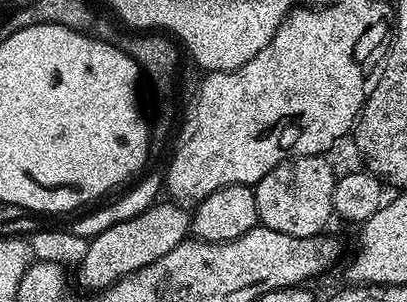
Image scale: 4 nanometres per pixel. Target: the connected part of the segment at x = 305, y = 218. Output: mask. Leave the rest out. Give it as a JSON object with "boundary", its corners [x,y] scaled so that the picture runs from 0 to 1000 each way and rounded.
{"boundary":[[[791,513],[717,520],[710,533],[688,536],[622,616],[636,735],[668,765],[698,765],[698,778],[784,781],[821,705],[816,632],[823,596],[826,576]]]}

